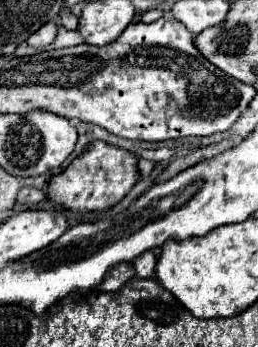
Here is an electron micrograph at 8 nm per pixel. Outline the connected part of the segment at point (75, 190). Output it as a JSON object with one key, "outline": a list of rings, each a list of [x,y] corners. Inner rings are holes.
{"outline":[[[91,142],[83,154],[79,154],[61,174],[55,174],[49,182],[47,196],[53,204],[63,206],[73,212],[91,212],[91,210],[105,210],[115,206],[137,182],[139,158],[133,152],[111,146],[107,142]]]}

